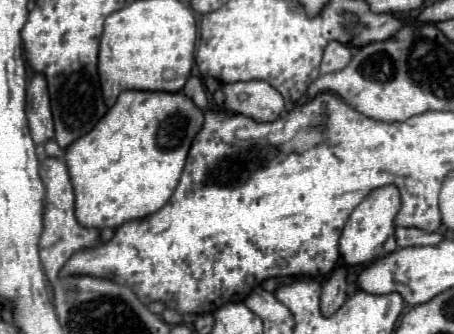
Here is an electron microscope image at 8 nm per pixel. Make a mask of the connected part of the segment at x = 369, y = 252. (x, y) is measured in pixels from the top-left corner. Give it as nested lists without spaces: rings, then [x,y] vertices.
[[[384,185],[374,189],[350,215],[342,237],[340,237],[340,255],[346,265],[372,263],[382,255],[386,239],[394,233],[394,217],[400,209],[400,193],[396,185]]]

